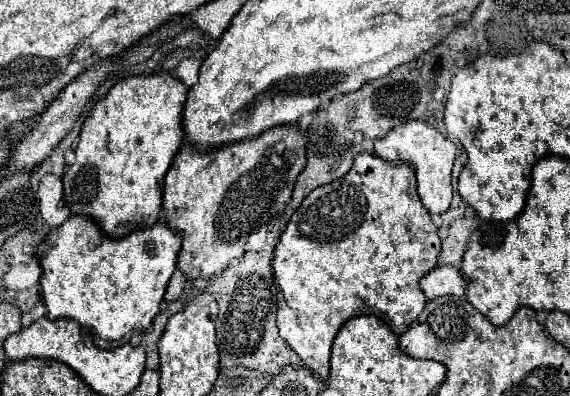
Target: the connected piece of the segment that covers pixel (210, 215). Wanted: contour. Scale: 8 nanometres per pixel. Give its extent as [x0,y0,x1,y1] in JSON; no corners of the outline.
[163,125,307,279]

